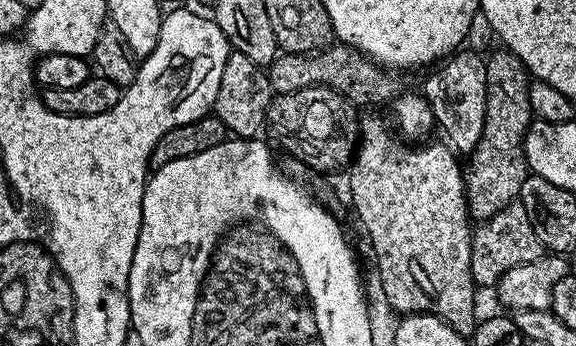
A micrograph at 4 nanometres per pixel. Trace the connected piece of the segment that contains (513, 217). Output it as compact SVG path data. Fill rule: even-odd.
M519 199L510 202L502 211L494 214L489 221L481 221L475 226L472 234L472 250L470 251L470 271L477 286L495 286L510 271L519 265L534 263L545 256L544 245L534 235L534 227L530 224L530 215L526 215L526 207Z

